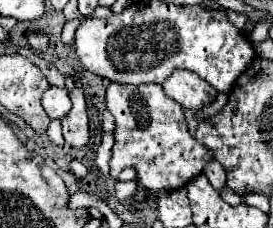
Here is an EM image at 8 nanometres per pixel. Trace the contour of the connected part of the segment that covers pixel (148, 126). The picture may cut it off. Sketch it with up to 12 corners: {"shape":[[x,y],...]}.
{"shape":[[112,82],[110,172],[136,170],[134,206],[214,160],[156,84]]}

